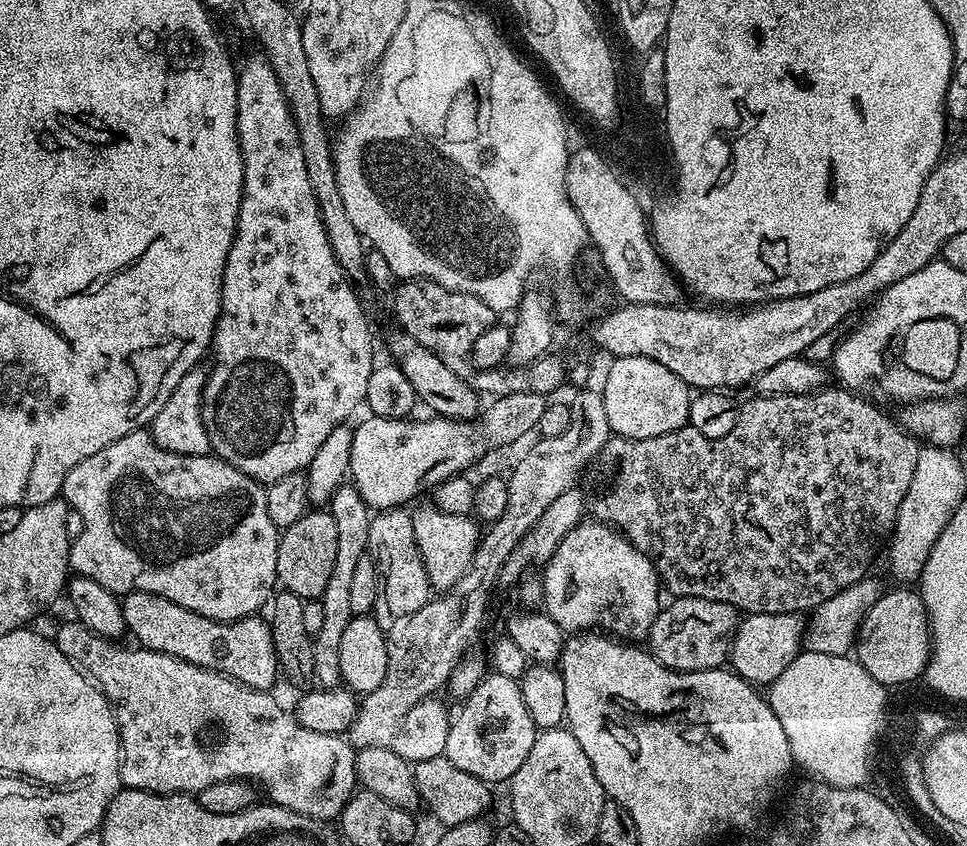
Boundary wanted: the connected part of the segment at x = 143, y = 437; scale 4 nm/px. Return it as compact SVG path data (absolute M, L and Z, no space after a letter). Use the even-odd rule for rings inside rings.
M141 430L138 432L131 432L126 434L126 438L118 438L118 442L114 442L110 446L106 446L102 450L98 450L98 454L90 454L90 458L86 458L83 462L77 466L74 473L74 481L76 480L76 497L71 497L70 508L77 511L82 516L83 525L85 527L82 530L82 534L78 535L71 541L68 550L68 563L71 571L78 576L85 576L86 578L92 578L94 582L98 582L98 586L106 586L106 590L117 594L127 594L130 592L149 592L150 594L158 594L162 598L166 598L170 602L174 602L178 606L182 606L186 610L190 610L194 614L202 614L206 618L211 620L218 620L221 622L231 622L234 620L245 620L248 616L257 615L261 611L260 607L269 603L270 597L273 595L274 589L277 587L278 581L276 579L276 563L278 562L278 546L280 545L280 532L274 526L274 522L270 522L270 516L266 510L266 488L260 481L254 480L242 474L240 470L234 466L230 466L224 460L219 460L217 456L183 456L182 454L174 454L173 452L167 452L159 448L154 441L152 441L152 433L148 430Z

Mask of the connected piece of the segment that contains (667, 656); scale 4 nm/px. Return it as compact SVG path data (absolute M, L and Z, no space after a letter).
M682 596L665 603L656 616L646 641L647 651L662 666L675 672L701 672L721 667L729 659L732 637L736 635L737 609L726 602Z

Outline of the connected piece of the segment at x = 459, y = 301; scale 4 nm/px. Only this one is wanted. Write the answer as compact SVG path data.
M406 280L395 285L391 293L392 308L399 327L414 342L435 354L444 364L457 365L460 352L467 353L478 334L486 334L497 323L498 314L474 294L443 288L433 280Z

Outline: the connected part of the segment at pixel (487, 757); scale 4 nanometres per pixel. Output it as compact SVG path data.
M497 674L485 675L479 686L463 701L460 713L451 717L446 734L444 756L458 770L474 774L489 786L511 781L512 775L526 762L530 746L534 746L538 729L526 702L522 702L519 683Z

